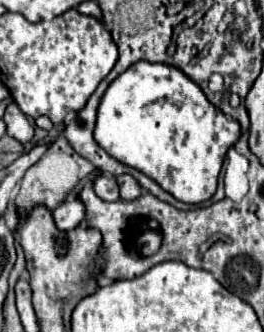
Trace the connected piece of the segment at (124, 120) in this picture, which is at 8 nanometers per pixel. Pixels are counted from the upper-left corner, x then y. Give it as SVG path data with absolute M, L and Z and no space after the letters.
M139 61L111 81L97 109L93 137L111 157L159 183L183 203L211 199L223 159L241 135L241 125L215 109L199 85L173 65Z

